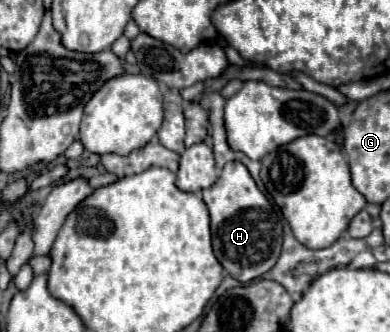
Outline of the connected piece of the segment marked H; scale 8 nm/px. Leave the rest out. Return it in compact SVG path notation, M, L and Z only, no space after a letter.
M241 161L225 163L221 177L203 191L203 201L211 215L215 257L225 261L221 265L231 277L241 283L249 283L267 273L277 263L283 243L281 221Z

